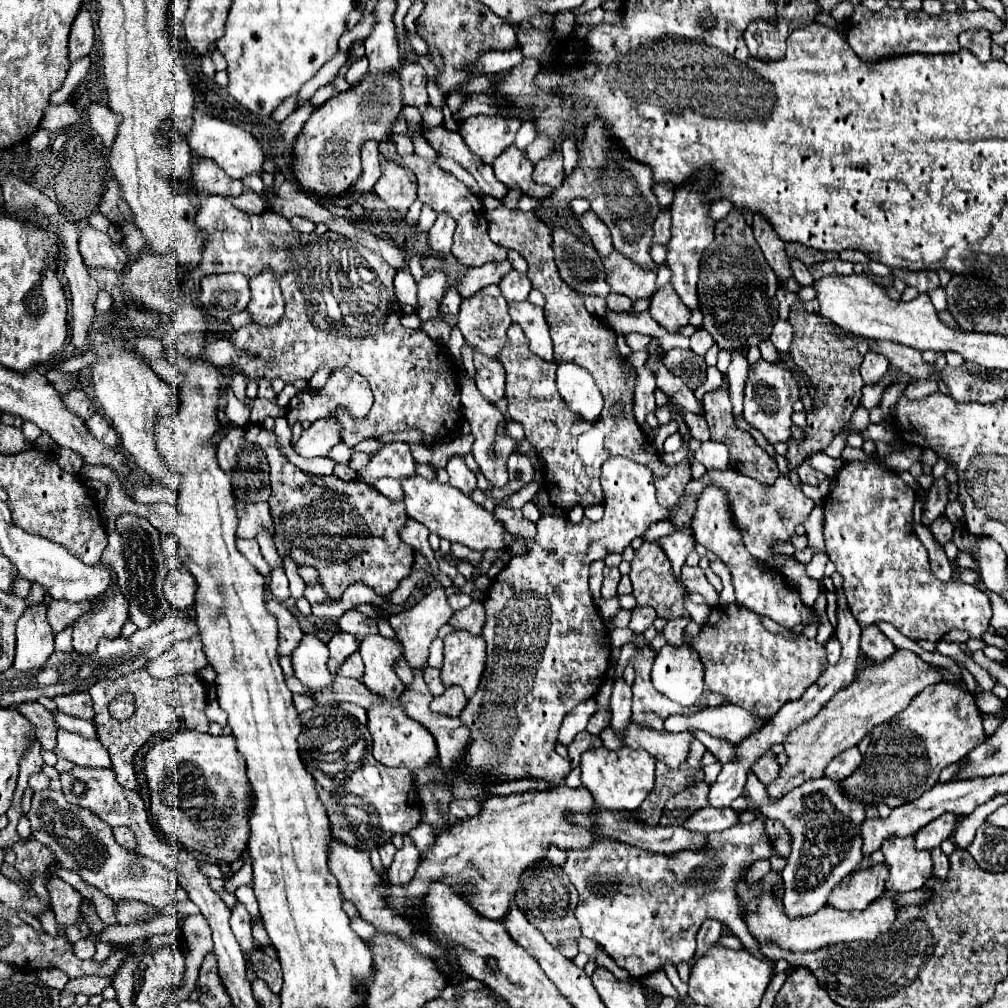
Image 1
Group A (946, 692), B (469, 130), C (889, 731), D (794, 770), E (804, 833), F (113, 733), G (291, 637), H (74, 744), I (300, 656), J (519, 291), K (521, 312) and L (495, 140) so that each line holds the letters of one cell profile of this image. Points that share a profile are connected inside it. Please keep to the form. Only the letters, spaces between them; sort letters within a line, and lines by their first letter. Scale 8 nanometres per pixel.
A C
B L
D
E
F
G
H
I
J
K

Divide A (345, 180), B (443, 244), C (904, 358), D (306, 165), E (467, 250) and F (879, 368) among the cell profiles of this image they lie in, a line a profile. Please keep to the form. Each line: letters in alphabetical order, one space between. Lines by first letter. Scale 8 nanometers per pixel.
A D
B
C
E
F

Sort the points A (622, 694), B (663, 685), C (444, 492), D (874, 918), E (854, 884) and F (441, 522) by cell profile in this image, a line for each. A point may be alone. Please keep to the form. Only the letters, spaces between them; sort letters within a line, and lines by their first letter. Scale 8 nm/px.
A
B
C F
D
E

